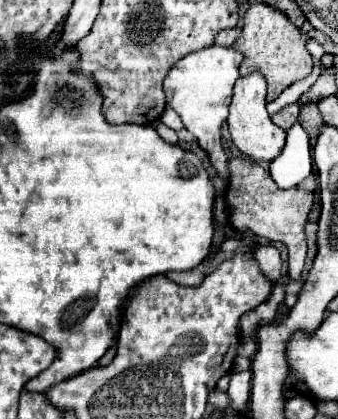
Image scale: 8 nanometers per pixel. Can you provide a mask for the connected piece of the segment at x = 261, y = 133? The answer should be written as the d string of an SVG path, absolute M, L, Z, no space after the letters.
M259 73L239 77L233 89L233 101L227 117L233 143L237 145L241 155L245 155L251 161L273 161L281 153L285 143L285 131L269 119L269 113L265 109L265 89L267 89L267 83Z

